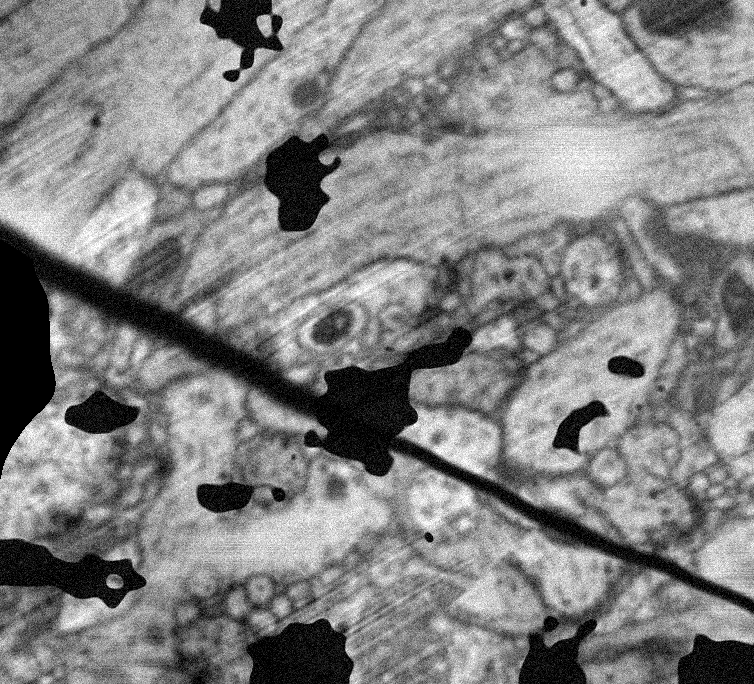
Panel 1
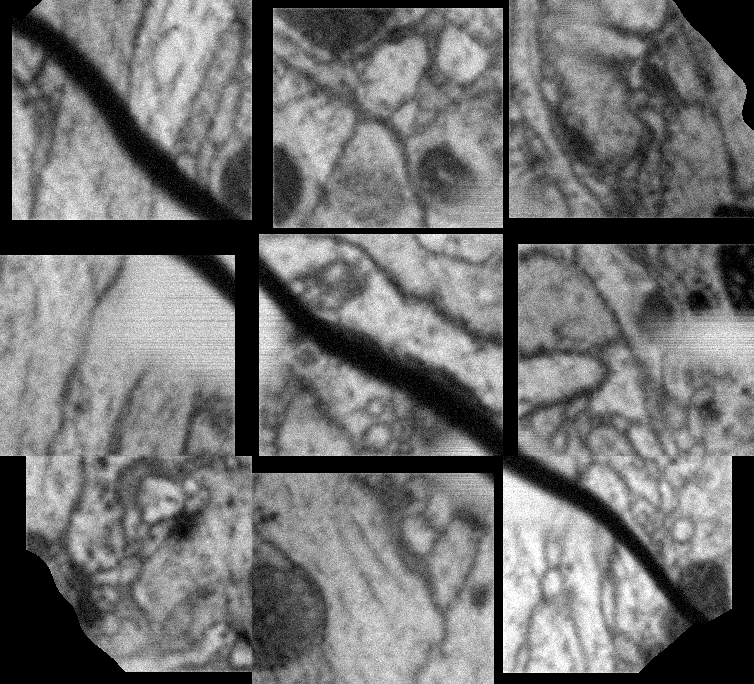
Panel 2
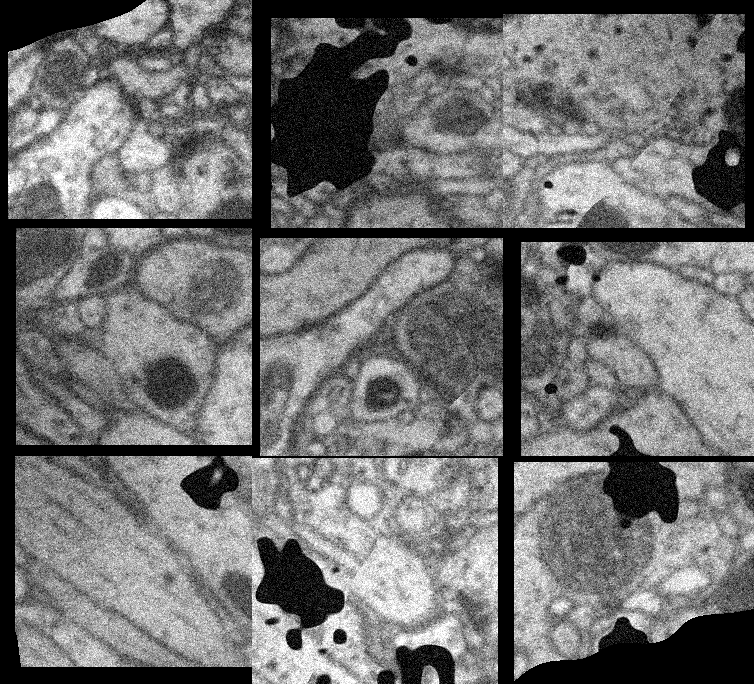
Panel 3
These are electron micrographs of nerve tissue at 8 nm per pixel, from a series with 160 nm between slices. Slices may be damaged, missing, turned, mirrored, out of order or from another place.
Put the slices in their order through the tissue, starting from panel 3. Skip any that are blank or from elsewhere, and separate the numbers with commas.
3, 2, 1

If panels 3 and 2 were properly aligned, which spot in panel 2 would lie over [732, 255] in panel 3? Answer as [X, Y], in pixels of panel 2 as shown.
[578, 573]

